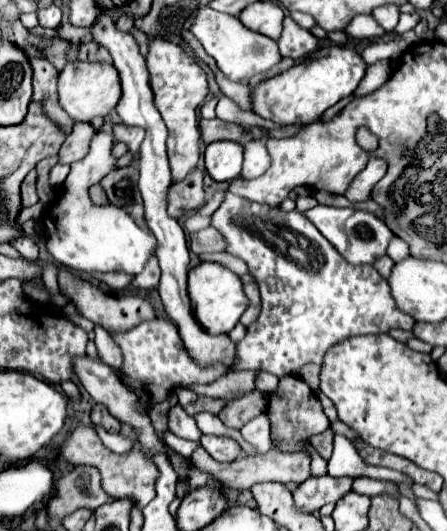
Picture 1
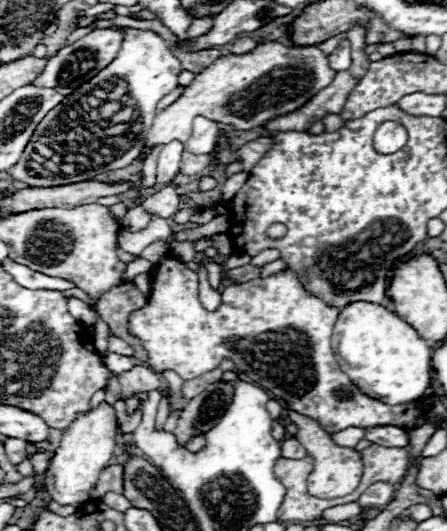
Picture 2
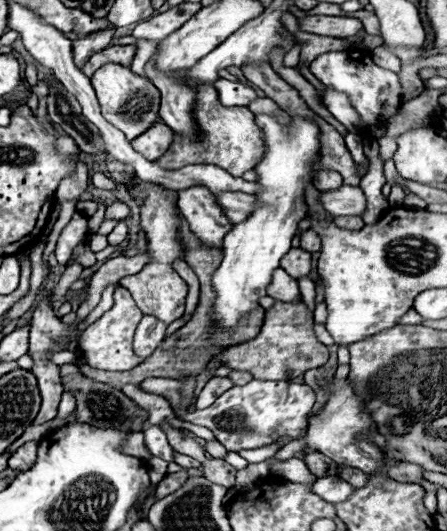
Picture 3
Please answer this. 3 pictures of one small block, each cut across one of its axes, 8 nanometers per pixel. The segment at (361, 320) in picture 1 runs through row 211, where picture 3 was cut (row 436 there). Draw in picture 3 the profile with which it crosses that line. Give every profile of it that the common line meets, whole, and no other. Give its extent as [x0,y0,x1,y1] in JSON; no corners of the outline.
[184,380,314,448]

